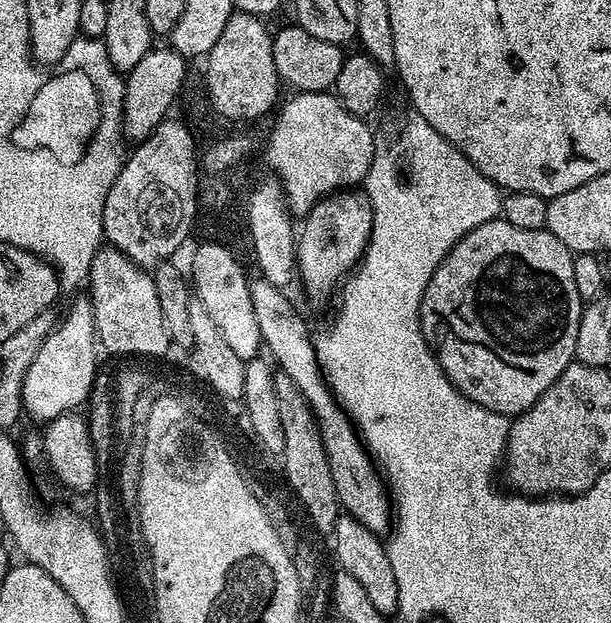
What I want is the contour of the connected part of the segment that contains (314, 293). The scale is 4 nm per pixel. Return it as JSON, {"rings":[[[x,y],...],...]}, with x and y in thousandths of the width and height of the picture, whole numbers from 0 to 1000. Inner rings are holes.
{"rings":[[[558,305],[519,324],[489,361],[484,382],[484,435],[498,454],[498,469],[524,488],[537,469],[548,470],[553,457],[588,425],[602,400],[612,343],[606,318],[596,305]]]}

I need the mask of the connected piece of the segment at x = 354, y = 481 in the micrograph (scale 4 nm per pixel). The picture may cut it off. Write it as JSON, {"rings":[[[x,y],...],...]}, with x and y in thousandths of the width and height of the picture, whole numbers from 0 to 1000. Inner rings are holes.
{"rings":[[[414,441],[408,448],[406,464],[409,465],[409,486],[416,491],[416,512],[422,515],[426,543],[435,565],[440,565],[437,570],[448,579],[450,589],[457,596],[466,597],[481,613],[481,620],[488,620],[488,626],[494,629],[494,639],[501,642],[517,673],[517,682],[534,722],[534,735],[540,745],[540,761],[547,767],[547,780],[561,820],[568,827],[578,828],[581,835],[607,854],[633,856],[638,848],[638,791],[612,743],[610,734],[604,732],[602,721],[596,717],[589,695],[583,692],[576,676],[563,663],[563,657],[550,647],[550,636],[543,631],[543,624],[537,621],[537,615],[530,612],[530,596],[524,592],[524,583],[517,573],[512,541],[507,533],[504,539],[504,526],[498,522],[489,498],[478,490],[476,478],[470,475],[473,470],[466,464],[455,462],[444,453],[435,453],[432,443]]]}

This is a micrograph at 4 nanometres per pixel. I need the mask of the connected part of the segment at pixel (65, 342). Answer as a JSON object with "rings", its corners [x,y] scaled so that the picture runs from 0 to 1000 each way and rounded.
{"rings":[[[136,480],[113,491],[108,514],[103,512],[82,536],[82,543],[69,549],[62,575],[56,575],[56,581],[49,581],[49,594],[43,594],[34,626],[38,660],[67,677],[106,668],[110,661],[124,661],[129,648],[131,653],[142,650],[144,636],[151,631],[151,615],[160,596],[160,541],[151,483]]]}

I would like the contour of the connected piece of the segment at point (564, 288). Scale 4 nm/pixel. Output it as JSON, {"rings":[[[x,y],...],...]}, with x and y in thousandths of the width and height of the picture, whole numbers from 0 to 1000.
{"rings":[[[813,350],[769,369],[769,376],[758,379],[736,401],[736,408],[730,408],[730,414],[720,422],[717,433],[710,433],[710,440],[697,459],[697,472],[691,472],[687,528],[699,543],[700,554],[714,567],[714,579],[723,587],[730,607],[736,607],[736,613],[763,639],[782,645],[782,652],[795,652],[795,658],[809,658],[833,671],[843,671],[853,661],[859,661],[863,655],[871,653],[874,644],[915,607],[920,594],[926,594],[926,587],[938,583],[943,568],[939,547],[946,544],[953,493],[946,459],[939,459],[938,409],[925,392],[913,388],[913,382],[907,382],[907,376],[890,366],[848,369],[848,363],[835,363],[835,356]]]}

